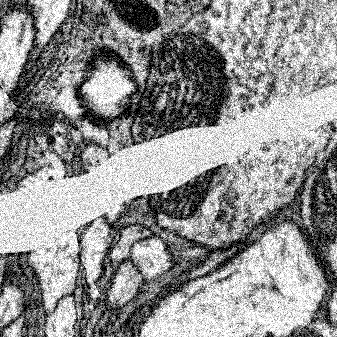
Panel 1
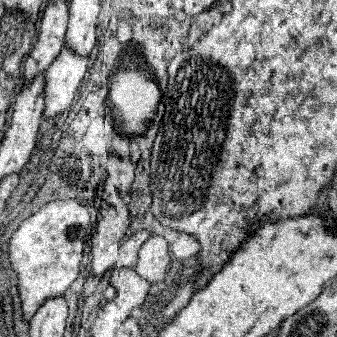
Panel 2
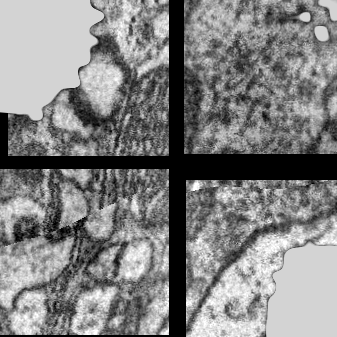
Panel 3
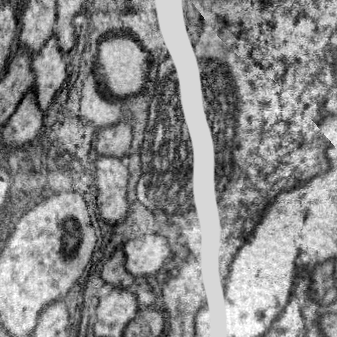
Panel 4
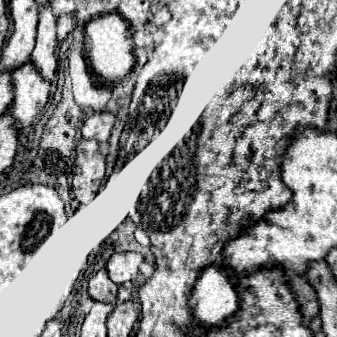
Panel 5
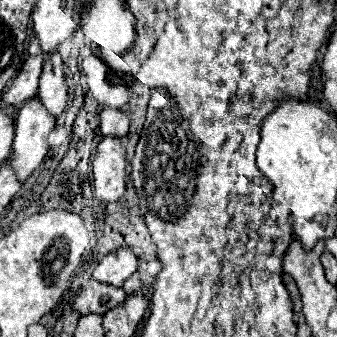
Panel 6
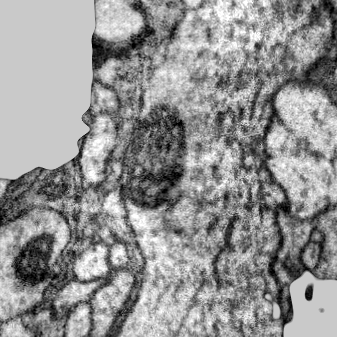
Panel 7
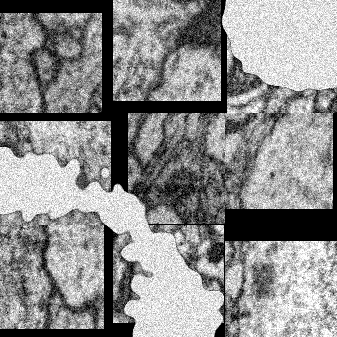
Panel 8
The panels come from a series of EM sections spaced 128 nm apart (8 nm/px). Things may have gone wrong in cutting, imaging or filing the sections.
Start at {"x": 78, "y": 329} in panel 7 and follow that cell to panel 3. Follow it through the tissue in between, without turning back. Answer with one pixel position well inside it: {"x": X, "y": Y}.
{"x": 93, "y": 308}

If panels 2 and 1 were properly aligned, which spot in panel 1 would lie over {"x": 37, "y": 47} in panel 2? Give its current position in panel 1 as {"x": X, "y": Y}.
{"x": 10, "y": 4}

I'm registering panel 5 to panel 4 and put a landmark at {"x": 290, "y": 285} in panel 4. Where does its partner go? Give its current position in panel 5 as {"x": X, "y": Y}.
{"x": 248, "y": 312}

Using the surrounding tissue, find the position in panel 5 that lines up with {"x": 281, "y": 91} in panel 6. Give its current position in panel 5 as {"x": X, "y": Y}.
{"x": 296, "y": 101}

